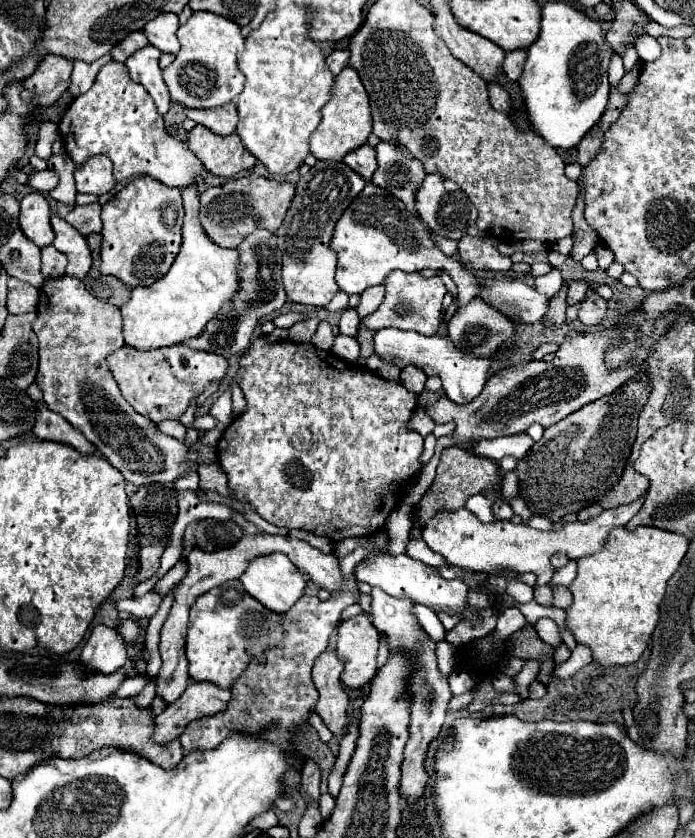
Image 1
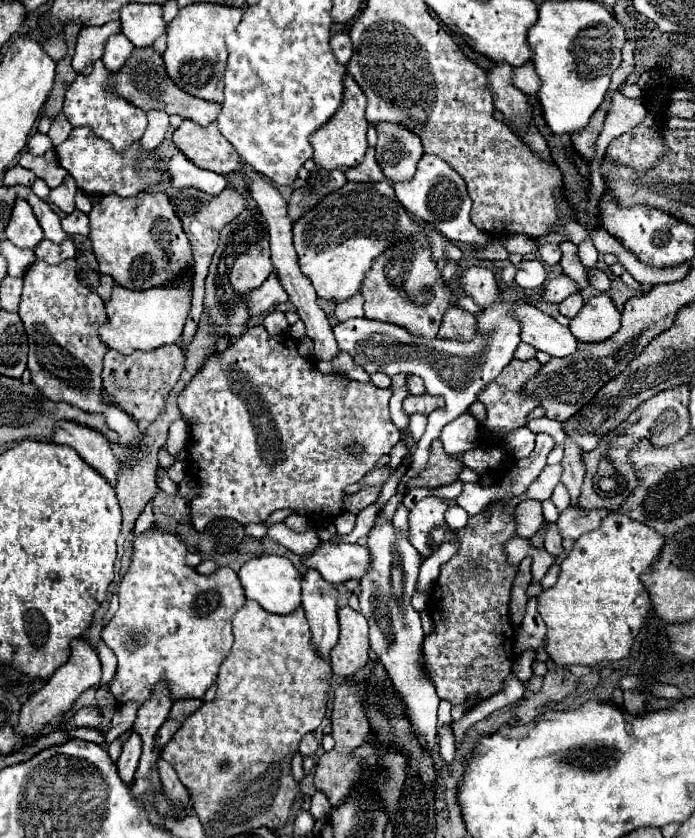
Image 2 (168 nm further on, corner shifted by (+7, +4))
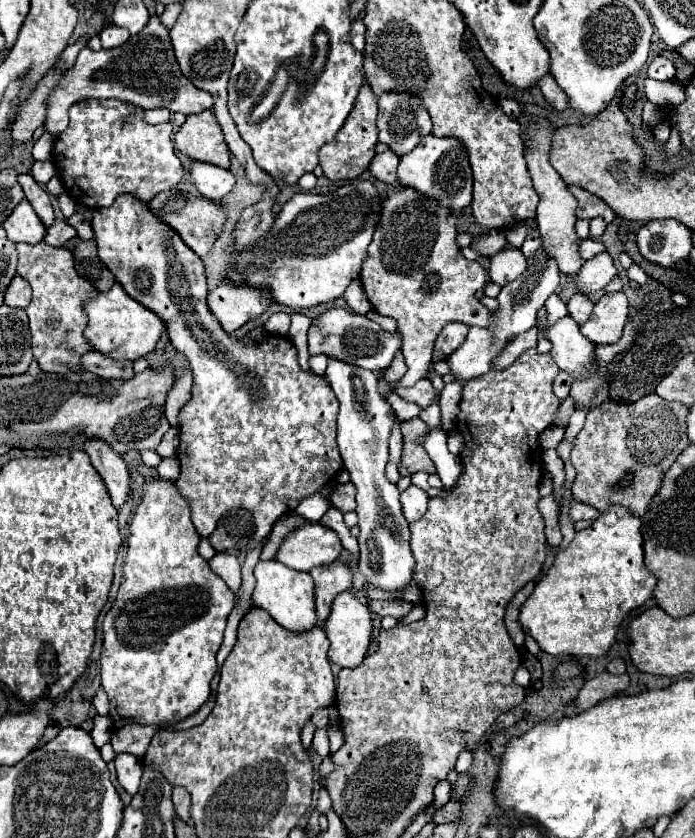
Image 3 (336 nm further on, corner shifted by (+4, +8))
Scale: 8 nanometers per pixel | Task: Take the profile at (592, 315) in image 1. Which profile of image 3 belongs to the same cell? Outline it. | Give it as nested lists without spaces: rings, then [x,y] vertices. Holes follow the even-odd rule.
[[[611,293],[601,295],[595,303],[591,317],[581,325],[581,333],[595,345],[615,343],[621,339],[623,325],[627,321],[629,303],[625,293]]]

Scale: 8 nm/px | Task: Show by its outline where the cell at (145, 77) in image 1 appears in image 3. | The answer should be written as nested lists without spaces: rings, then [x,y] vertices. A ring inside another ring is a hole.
[[[109,25],[101,31],[101,43],[103,43],[103,49],[115,49],[115,47],[121,47],[123,43],[127,43],[129,39],[129,33],[127,29],[123,27],[115,27],[115,25]]]

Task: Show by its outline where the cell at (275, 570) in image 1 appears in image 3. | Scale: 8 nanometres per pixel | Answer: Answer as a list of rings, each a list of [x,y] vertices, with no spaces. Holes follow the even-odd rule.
[[[277,559],[259,561],[255,565],[255,579],[257,587],[253,591],[253,603],[263,607],[279,625],[289,631],[307,631],[317,623],[315,617],[315,597],[313,597],[313,581],[309,573],[289,569],[281,565]]]

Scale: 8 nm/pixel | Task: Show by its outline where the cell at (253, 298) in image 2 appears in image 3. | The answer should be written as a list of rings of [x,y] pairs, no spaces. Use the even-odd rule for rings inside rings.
[[[227,283],[209,291],[209,307],[227,333],[233,333],[249,319],[265,313],[271,303],[271,293],[267,293],[265,287],[255,285],[237,287],[233,283]]]

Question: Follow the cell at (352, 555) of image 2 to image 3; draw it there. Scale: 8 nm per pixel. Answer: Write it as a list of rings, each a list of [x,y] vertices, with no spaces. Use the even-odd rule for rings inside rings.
[[[307,521],[301,529],[289,533],[285,537],[285,541],[279,547],[275,559],[281,561],[283,565],[289,565],[291,569],[297,569],[297,571],[311,571],[313,567],[329,567],[329,565],[333,565],[341,555],[343,555],[343,545],[341,545],[339,535],[335,531],[319,525],[319,523]]]

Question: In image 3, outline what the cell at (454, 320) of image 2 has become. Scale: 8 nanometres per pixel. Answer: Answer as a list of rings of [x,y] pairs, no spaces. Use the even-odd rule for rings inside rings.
[[[447,323],[435,341],[435,361],[447,359],[447,353],[455,351],[465,341],[467,333],[469,333],[469,325]]]

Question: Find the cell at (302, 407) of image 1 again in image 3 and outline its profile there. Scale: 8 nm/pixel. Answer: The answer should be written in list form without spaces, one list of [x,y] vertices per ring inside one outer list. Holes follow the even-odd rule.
[[[123,193],[111,207],[95,209],[91,227],[95,231],[99,259],[123,285],[127,295],[159,313],[173,347],[191,363],[193,391],[187,405],[179,411],[181,445],[177,459],[181,463],[181,475],[175,485],[191,505],[193,525],[201,537],[209,537],[225,511],[247,509],[253,513],[255,539],[263,541],[285,511],[293,511],[301,499],[311,497],[343,471],[343,459],[335,445],[339,401],[331,385],[325,377],[299,367],[295,345],[287,337],[263,333],[259,339],[245,341],[225,333],[207,305],[203,261],[185,245],[175,229],[151,213],[147,201]]]

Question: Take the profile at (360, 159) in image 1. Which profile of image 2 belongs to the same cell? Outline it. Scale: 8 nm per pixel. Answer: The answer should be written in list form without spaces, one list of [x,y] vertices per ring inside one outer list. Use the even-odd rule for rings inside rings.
[[[374,149],[366,151],[366,157],[358,167],[346,169],[346,179],[348,181],[386,181],[380,165],[376,163]]]

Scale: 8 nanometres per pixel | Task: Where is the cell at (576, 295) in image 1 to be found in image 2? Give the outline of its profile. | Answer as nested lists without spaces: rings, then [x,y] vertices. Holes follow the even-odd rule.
[[[574,293],[574,295],[570,295],[568,299],[564,299],[564,301],[558,305],[558,311],[560,311],[562,315],[566,315],[568,319],[572,319],[572,317],[578,315],[578,311],[582,309],[582,305],[584,305],[582,295],[580,295],[580,293]]]

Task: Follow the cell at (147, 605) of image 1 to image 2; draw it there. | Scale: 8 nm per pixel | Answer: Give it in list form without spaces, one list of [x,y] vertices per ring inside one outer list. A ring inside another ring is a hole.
[[[148,529],[134,539],[132,563],[118,585],[118,599],[120,607],[102,631],[102,641],[118,659],[116,675],[108,685],[110,693],[116,697],[116,707],[120,709],[130,701],[142,707],[160,681],[166,681],[172,701],[202,699],[234,643],[230,621],[246,599],[238,575],[228,567],[220,567],[212,575],[200,575],[196,567],[186,565],[186,543],[178,535],[162,529]]]

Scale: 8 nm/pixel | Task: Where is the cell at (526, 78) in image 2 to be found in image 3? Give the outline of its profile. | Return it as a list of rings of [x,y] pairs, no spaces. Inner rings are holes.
[[[551,75],[541,77],[537,85],[539,85],[541,93],[545,95],[547,103],[549,103],[553,109],[557,109],[557,111],[565,111],[565,109],[569,107],[569,105],[567,105],[567,95],[559,89],[559,85],[555,83],[555,79],[553,79]]]

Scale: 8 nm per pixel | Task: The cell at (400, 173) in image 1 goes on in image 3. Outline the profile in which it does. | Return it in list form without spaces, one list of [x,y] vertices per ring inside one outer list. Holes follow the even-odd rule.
[[[383,95],[379,99],[379,141],[399,157],[411,153],[431,133],[431,121],[417,97]]]

